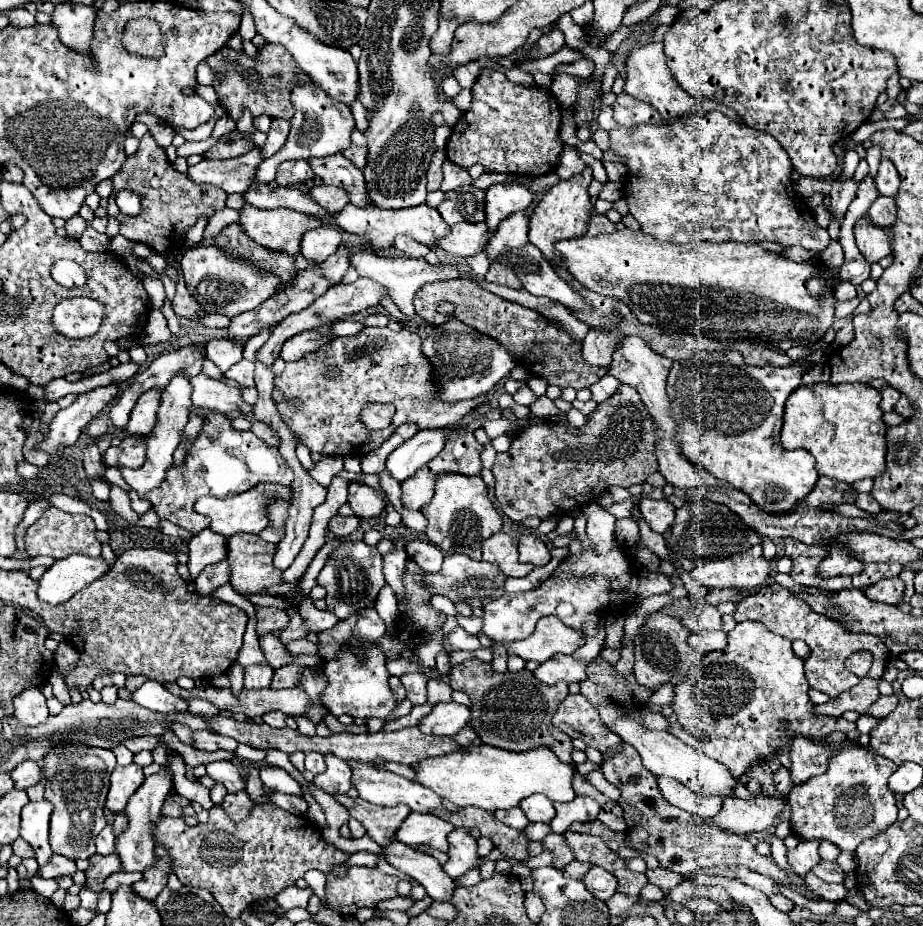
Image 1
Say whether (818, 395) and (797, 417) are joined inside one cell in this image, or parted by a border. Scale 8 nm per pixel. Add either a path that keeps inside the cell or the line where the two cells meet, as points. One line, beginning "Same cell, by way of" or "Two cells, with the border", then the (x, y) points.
Same cell, by way of (806, 421)

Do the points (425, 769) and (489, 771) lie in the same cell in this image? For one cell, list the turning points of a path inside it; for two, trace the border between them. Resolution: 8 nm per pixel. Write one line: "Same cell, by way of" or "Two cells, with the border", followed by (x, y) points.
Same cell, by way of (457, 778)

